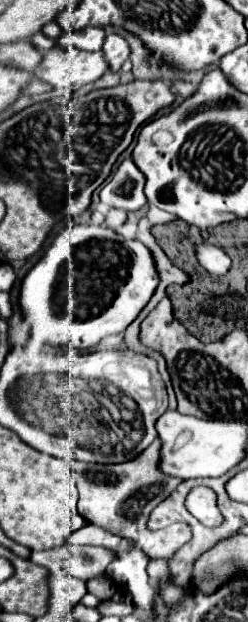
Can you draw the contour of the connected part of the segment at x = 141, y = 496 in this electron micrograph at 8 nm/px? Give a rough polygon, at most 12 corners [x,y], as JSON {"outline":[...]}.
{"outline":[[159,439],[127,463],[71,463],[79,515],[171,557],[191,529],[147,527],[181,483],[163,475]]}

